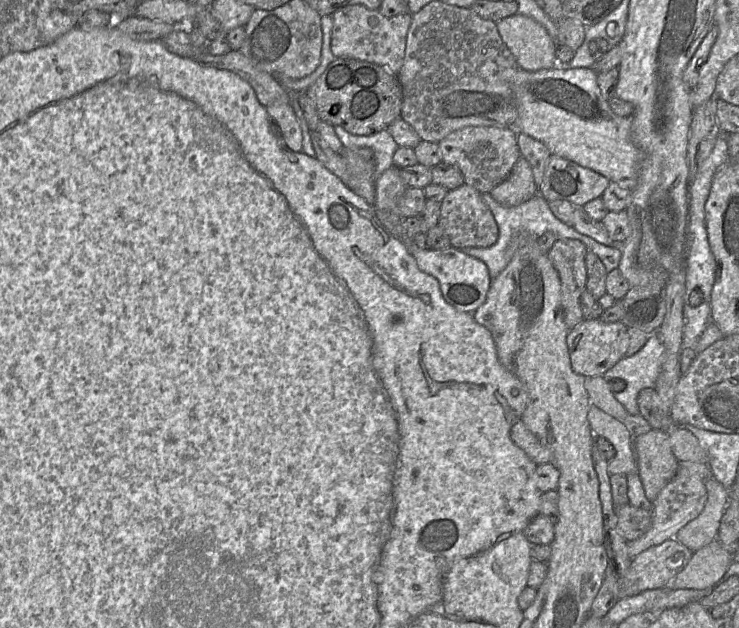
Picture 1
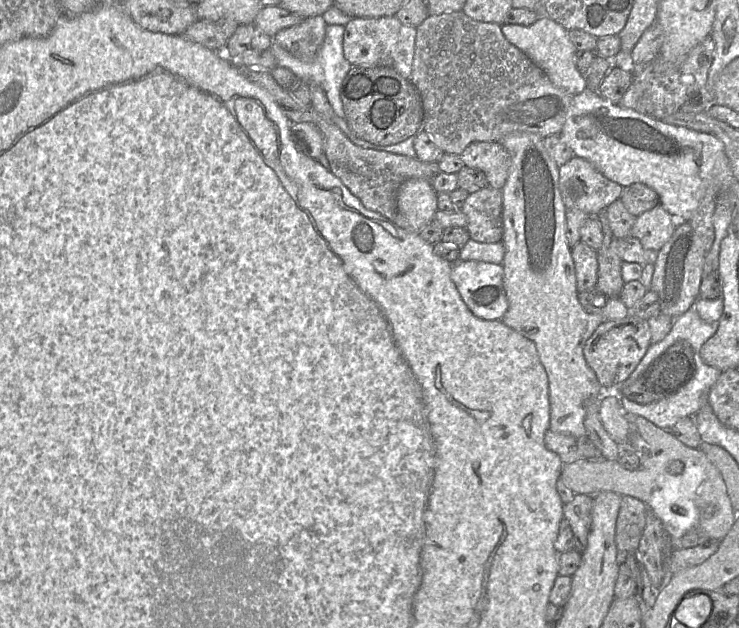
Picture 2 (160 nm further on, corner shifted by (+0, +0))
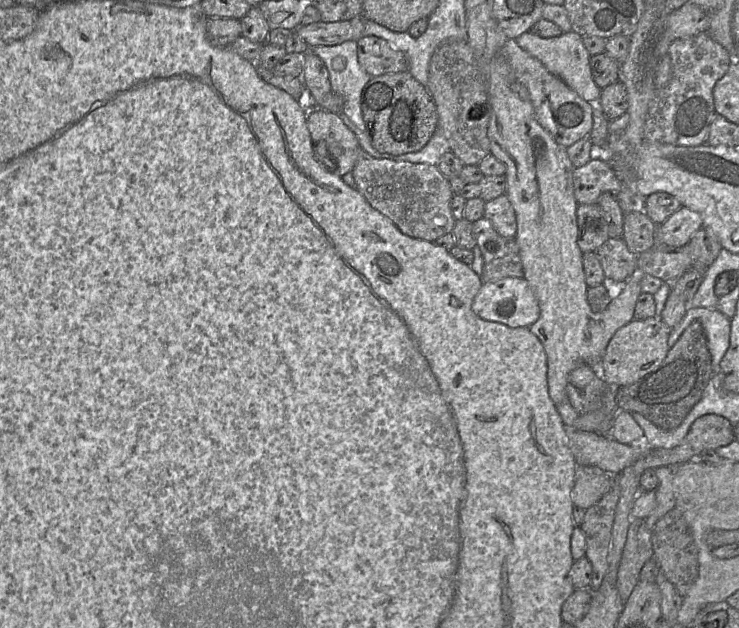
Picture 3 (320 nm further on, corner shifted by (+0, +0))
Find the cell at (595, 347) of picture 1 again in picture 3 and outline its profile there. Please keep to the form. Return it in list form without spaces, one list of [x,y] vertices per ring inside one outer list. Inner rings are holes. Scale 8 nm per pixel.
[[[658,317],[645,320],[633,319],[616,331],[600,361],[602,379],[616,389],[635,383],[653,372],[666,357],[671,329]]]

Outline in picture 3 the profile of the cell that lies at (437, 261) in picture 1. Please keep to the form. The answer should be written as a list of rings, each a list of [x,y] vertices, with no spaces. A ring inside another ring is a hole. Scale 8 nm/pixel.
[[[524,278],[483,282],[472,308],[480,318],[509,327],[530,327],[540,316],[538,300]]]

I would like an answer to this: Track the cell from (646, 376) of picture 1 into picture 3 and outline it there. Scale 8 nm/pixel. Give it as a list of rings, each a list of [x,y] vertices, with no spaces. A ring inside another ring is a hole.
[[[692,323],[675,343],[676,331],[667,340],[669,351],[661,364],[633,384],[616,389],[619,410],[639,413],[664,431],[676,429],[701,400],[712,374],[711,355],[702,325]]]

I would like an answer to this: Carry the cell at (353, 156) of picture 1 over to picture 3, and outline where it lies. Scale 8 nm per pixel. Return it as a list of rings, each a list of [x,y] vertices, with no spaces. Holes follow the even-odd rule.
[[[359,148],[352,174],[356,190],[404,234],[435,242],[439,237],[452,233],[456,223],[451,211],[454,191],[449,179],[436,165],[377,159]]]

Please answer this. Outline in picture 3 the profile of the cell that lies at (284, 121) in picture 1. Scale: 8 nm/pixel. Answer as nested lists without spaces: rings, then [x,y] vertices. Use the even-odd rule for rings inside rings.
[[[311,109],[307,114],[307,126],[314,143],[314,155],[329,171],[333,172],[333,160],[341,162],[341,169],[338,176],[352,172],[360,147],[356,135],[344,124],[342,118],[335,113],[323,109]]]

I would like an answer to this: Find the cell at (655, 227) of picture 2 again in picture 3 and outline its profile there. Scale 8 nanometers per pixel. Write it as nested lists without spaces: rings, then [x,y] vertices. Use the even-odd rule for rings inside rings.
[[[684,206],[656,228],[656,244],[678,248],[688,244],[691,237],[702,227],[701,216]]]

